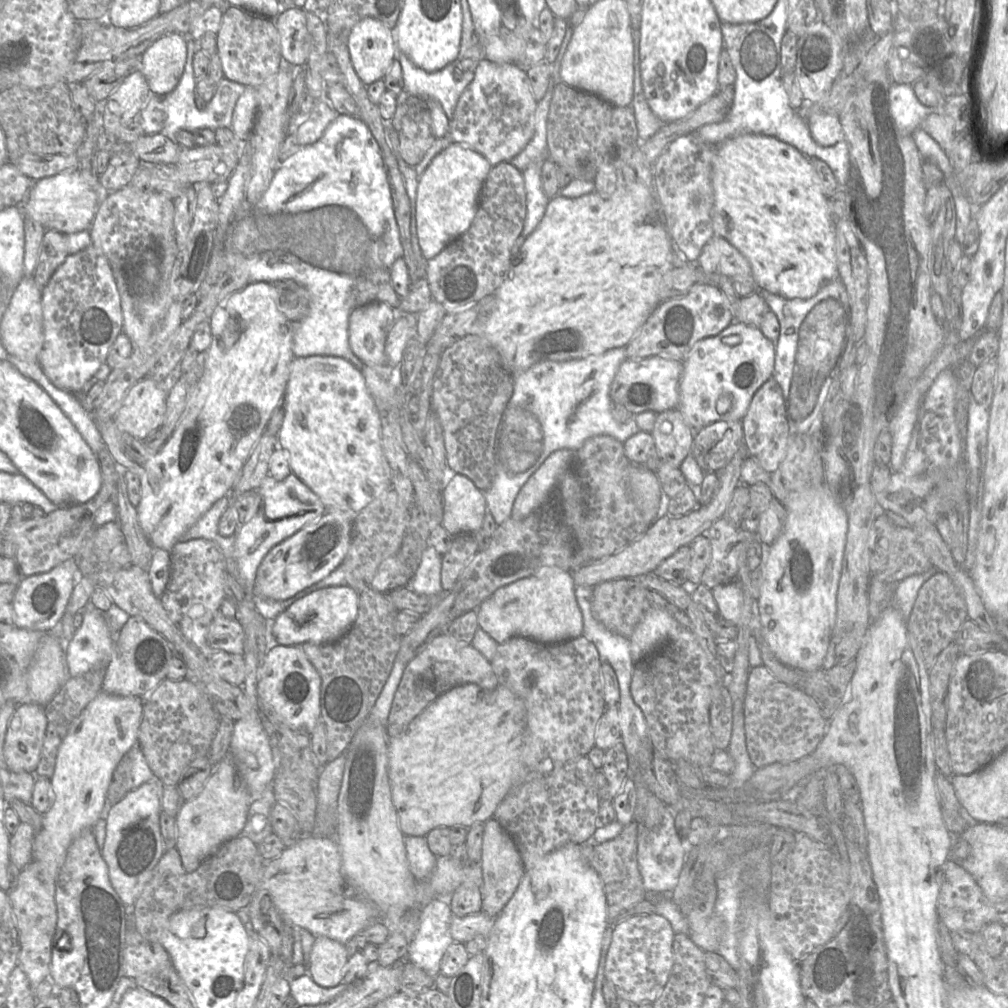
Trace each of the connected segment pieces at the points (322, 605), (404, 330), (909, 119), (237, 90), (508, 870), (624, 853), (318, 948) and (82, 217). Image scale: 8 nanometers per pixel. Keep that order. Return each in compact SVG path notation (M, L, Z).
M329 586L296 600L271 621L273 636L278 644L297 645L310 642L323 644L342 638L358 615L359 594L351 587Z
M401 314L390 328L386 343L385 354L391 367L400 363L403 352L410 339L417 336L418 314Z
M892 83L889 89L889 113L903 133L912 134L931 113L943 112L942 107L927 107L917 99L912 85Z
M187 34L185 36L187 37L187 54L183 72L175 88L162 97L165 122L160 133L171 140L174 140L176 134L180 130L186 130L193 133L198 129L210 129L215 131L218 128L230 128L235 104L246 88L246 86L239 84L238 82L230 81L226 77L223 77L218 82L216 92L212 99L204 108L197 108L195 104L196 79L193 73L192 60L193 54L198 48L198 41L194 41Z
M494 818L485 822L481 870L483 876L482 911L489 916L497 917L514 895L525 871L520 853L512 837Z
M632 820L612 840L601 844L594 844L592 841L581 844L582 855L602 881L607 901L608 923L623 910L646 899L648 892L644 888L637 860L637 836L638 824Z
M316 936L308 973L319 986L335 987L343 981L348 959L345 944L325 936Z
M78 169L35 181L21 204L24 217L63 234L89 230L97 210L98 194Z

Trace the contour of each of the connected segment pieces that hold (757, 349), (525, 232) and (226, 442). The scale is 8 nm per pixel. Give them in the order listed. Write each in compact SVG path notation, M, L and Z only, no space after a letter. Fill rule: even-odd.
M733 321L719 334L698 341L683 361L676 408L694 432L716 421L742 421L755 392L773 377L774 366L775 343L760 328Z
M532 163L522 172L526 191L526 217L521 234L511 249L512 257L519 253L527 236L539 225L550 200L542 187L541 170L543 163Z
M270 282L249 283L242 289L231 293L225 300L217 305L209 319L211 327L211 344L207 351L204 352L205 359L202 376L191 391L191 394L186 403L185 410L172 435L168 438L168 440L164 443L158 452L151 453L147 448L145 448L142 441L121 430L116 425L114 419L96 420L95 412L90 412L96 423L96 427L114 461L127 470L137 474L140 479L141 498L138 506L136 507L137 517L144 535L154 549L164 549L166 551L171 551L176 543L180 541L185 532L192 525L194 525L217 500L232 495L234 486L240 476L242 468L248 460L260 437L265 432L272 413L278 406L282 405L289 377L290 363L294 358L294 354L292 352L293 323L290 322L277 307L278 290L273 285L273 283Z

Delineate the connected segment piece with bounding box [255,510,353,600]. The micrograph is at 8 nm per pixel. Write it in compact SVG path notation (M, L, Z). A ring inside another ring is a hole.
M327 511L314 523L274 546L264 557L257 572L255 593L270 600L286 600L325 579L344 561L353 528L353 517Z

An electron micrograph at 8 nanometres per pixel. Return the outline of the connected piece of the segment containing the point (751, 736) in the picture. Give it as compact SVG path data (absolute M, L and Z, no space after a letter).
M764 665L750 668L744 702L744 725L747 751L754 766L759 769L779 762L788 763L811 754L822 741L828 726L817 702L802 690L780 681Z

